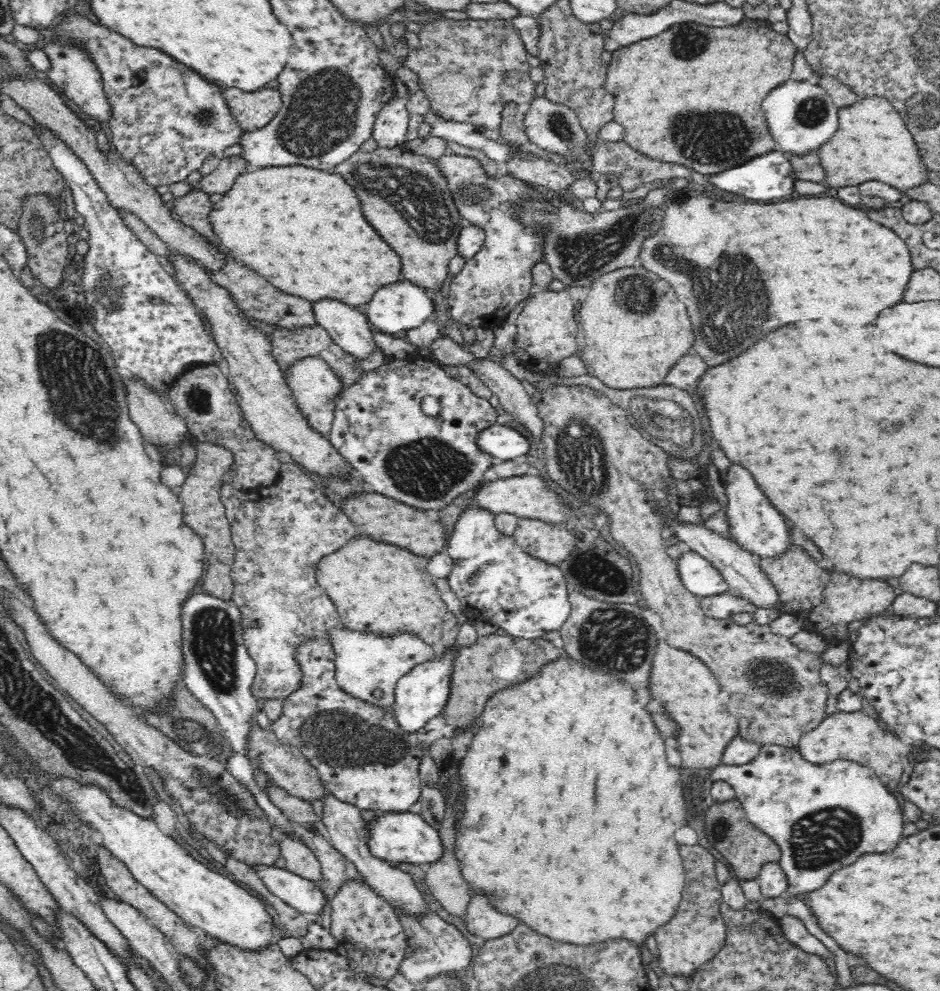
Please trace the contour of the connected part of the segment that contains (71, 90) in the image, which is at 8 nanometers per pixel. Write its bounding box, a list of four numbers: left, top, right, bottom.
[44,43,111,125]

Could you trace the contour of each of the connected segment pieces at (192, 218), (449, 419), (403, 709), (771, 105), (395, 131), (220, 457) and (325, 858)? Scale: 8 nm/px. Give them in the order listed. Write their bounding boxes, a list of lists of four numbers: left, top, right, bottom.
[[170,191,218,243],[326,359,500,511],[389,650,453,735],[762,79,841,156],[371,97,410,148],[180,441,236,600],[301,831,357,899]]

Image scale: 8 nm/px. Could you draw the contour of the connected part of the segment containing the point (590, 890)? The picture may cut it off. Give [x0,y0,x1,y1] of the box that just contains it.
[457,656,687,947]

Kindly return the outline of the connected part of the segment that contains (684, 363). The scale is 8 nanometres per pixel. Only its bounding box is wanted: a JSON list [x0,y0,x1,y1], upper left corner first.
[664,352,708,398]

